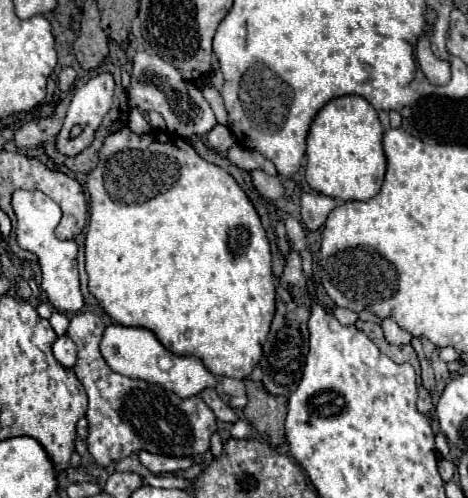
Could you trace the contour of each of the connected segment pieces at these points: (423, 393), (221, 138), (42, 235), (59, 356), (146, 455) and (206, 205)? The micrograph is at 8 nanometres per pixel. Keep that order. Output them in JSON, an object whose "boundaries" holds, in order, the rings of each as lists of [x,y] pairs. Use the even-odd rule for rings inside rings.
{"boundaries":[[[[419,387],[417,409],[419,409],[423,415],[427,415],[427,413],[433,409],[433,401],[431,401],[431,395],[429,395],[429,391],[427,391],[427,389],[423,389],[423,387]]],[[[217,123],[217,125],[207,133],[207,141],[209,141],[209,145],[211,145],[213,149],[217,149],[219,153],[221,153],[221,149],[231,149],[231,145],[235,145],[235,137],[233,137],[231,131],[229,131],[225,125],[221,125],[221,123]]],[[[15,191],[13,193],[13,211],[17,215],[17,243],[19,247],[35,253],[39,257],[39,265],[43,271],[41,289],[47,293],[53,307],[61,313],[77,313],[83,305],[83,293],[79,287],[79,271],[77,271],[77,243],[73,239],[61,241],[55,237],[55,227],[59,223],[59,205],[39,191]],[[49,213],[57,213],[57,217],[49,217]]],[[[63,335],[63,337],[55,339],[53,355],[63,367],[73,367],[75,365],[75,357],[77,357],[77,347],[67,335]]],[[[139,451],[139,461],[153,473],[175,473],[193,465],[191,457],[167,457],[167,455],[153,455],[149,451]]],[[[121,129],[117,133],[111,133],[105,137],[103,141],[103,147],[99,151],[99,163],[95,169],[91,169],[85,177],[85,187],[89,191],[89,197],[91,197],[91,215],[89,215],[89,227],[87,227],[85,237],[85,270],[89,277],[89,291],[91,295],[101,303],[101,307],[107,311],[107,315],[111,315],[111,319],[119,321],[121,325],[127,325],[127,327],[145,327],[145,329],[151,329],[157,339],[161,341],[163,347],[167,347],[171,353],[175,355],[193,355],[197,359],[203,361],[203,365],[217,377],[235,377],[235,379],[247,379],[251,375],[251,371],[255,369],[255,365],[261,361],[261,355],[263,355],[263,349],[261,345],[265,343],[267,335],[269,335],[269,325],[271,325],[271,319],[275,315],[275,285],[273,285],[273,271],[271,271],[271,249],[269,249],[269,239],[267,239],[267,233],[261,225],[261,219],[253,207],[253,203],[249,201],[249,197],[245,195],[245,191],[239,187],[239,183],[225,171],[221,169],[219,165],[213,165],[209,161],[205,161],[203,157],[197,155],[197,151],[179,135],[173,135],[173,133],[167,133],[167,131],[153,131],[153,133],[145,133],[145,135],[137,135],[133,133],[131,129]]]]}

